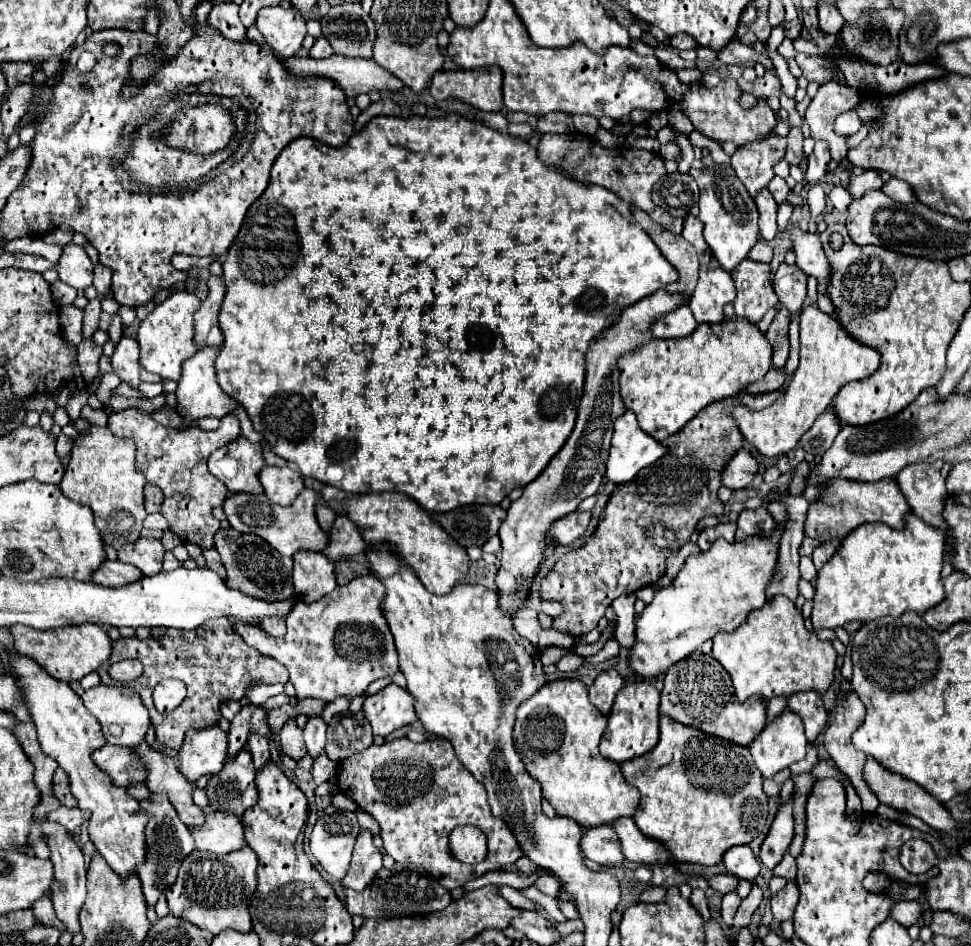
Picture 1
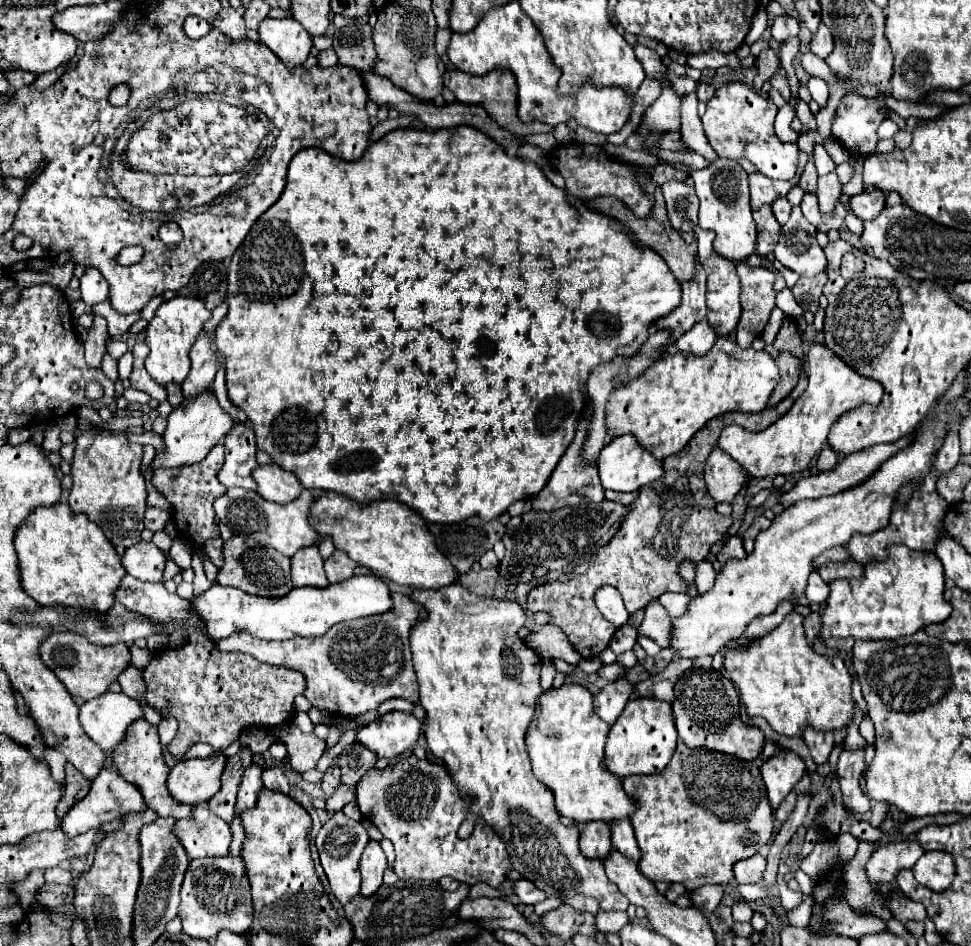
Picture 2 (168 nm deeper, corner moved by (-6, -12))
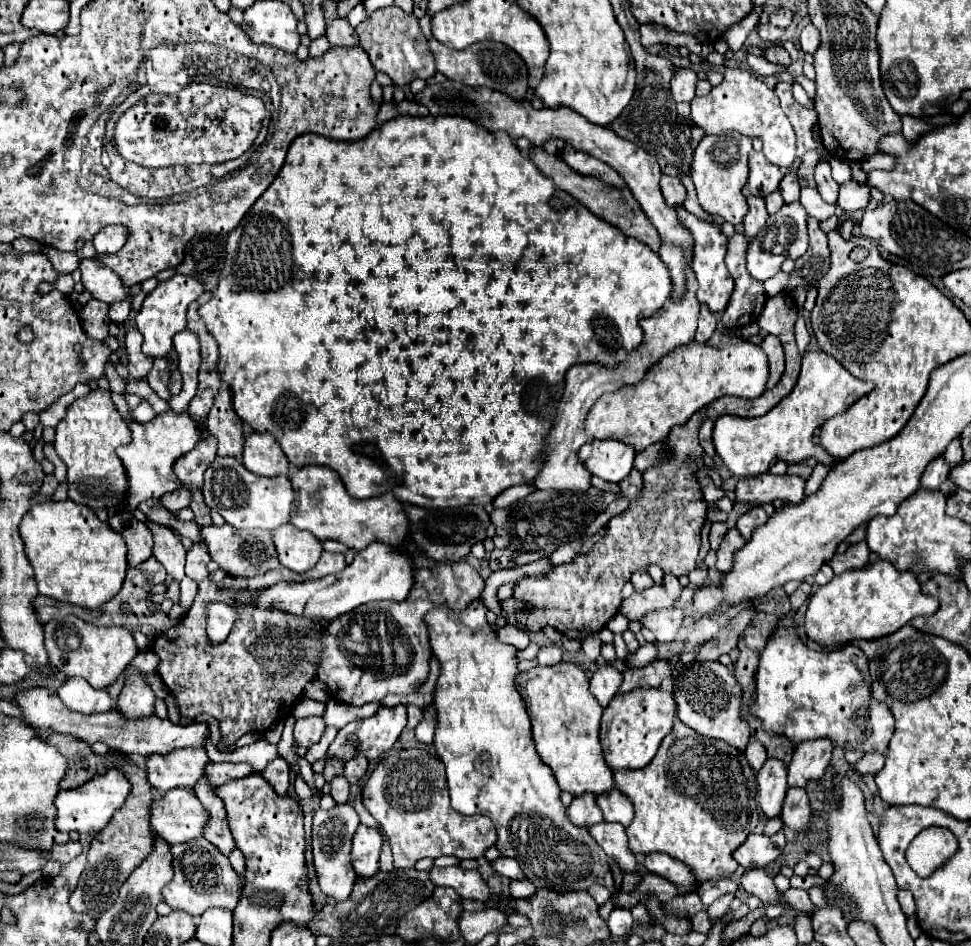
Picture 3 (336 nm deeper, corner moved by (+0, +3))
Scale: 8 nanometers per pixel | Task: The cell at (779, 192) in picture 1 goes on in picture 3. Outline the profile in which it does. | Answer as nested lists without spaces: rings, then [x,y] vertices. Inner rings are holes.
[[[772,192],[770,196],[766,196],[766,208],[768,208],[768,214],[776,214],[780,208],[784,206],[784,200],[780,196],[780,192]]]

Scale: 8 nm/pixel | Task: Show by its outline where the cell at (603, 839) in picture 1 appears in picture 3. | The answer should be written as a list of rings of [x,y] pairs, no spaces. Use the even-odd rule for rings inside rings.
[[[590,792],[574,796],[574,800],[570,802],[566,814],[568,814],[572,824],[578,824],[582,828],[588,828],[592,824],[602,822],[602,812],[596,806],[596,796],[590,794]]]

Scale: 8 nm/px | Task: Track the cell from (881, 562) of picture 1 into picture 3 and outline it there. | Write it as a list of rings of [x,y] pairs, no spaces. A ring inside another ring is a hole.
[[[876,558],[874,564],[870,562],[862,570],[844,572],[842,576],[834,576],[826,586],[820,586],[808,602],[806,610],[806,634],[814,642],[826,646],[826,648],[840,648],[846,644],[852,644],[854,640],[876,640],[888,634],[894,634],[902,626],[906,626],[916,616],[930,616],[938,610],[938,600],[932,596],[926,596],[920,592],[920,582],[916,576],[910,576],[910,572],[898,572],[894,564],[886,564],[886,560]]]

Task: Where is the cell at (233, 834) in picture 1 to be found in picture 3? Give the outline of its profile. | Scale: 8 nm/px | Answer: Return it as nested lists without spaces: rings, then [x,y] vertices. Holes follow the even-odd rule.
[[[172,788],[160,800],[150,804],[150,824],[162,840],[168,844],[180,844],[202,836],[202,828],[208,820],[206,810],[198,804],[198,798],[188,788]]]

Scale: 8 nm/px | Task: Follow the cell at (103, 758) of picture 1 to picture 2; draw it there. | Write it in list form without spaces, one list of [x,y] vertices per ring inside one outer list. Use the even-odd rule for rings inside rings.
[[[104,767],[98,777],[92,781],[92,787],[88,791],[88,795],[76,803],[76,807],[72,807],[72,811],[68,811],[68,815],[64,817],[64,831],[68,835],[78,835],[78,833],[86,833],[88,829],[100,829],[102,823],[106,821],[112,821],[116,817],[122,817],[130,811],[144,811],[146,805],[144,805],[144,799],[142,799],[142,793],[136,785],[124,781],[116,769],[108,769]]]

